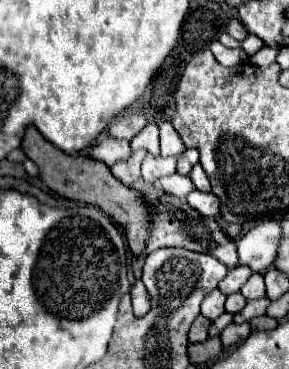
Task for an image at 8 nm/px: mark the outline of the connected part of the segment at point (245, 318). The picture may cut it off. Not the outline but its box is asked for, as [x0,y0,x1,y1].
[234,298,270,324]

